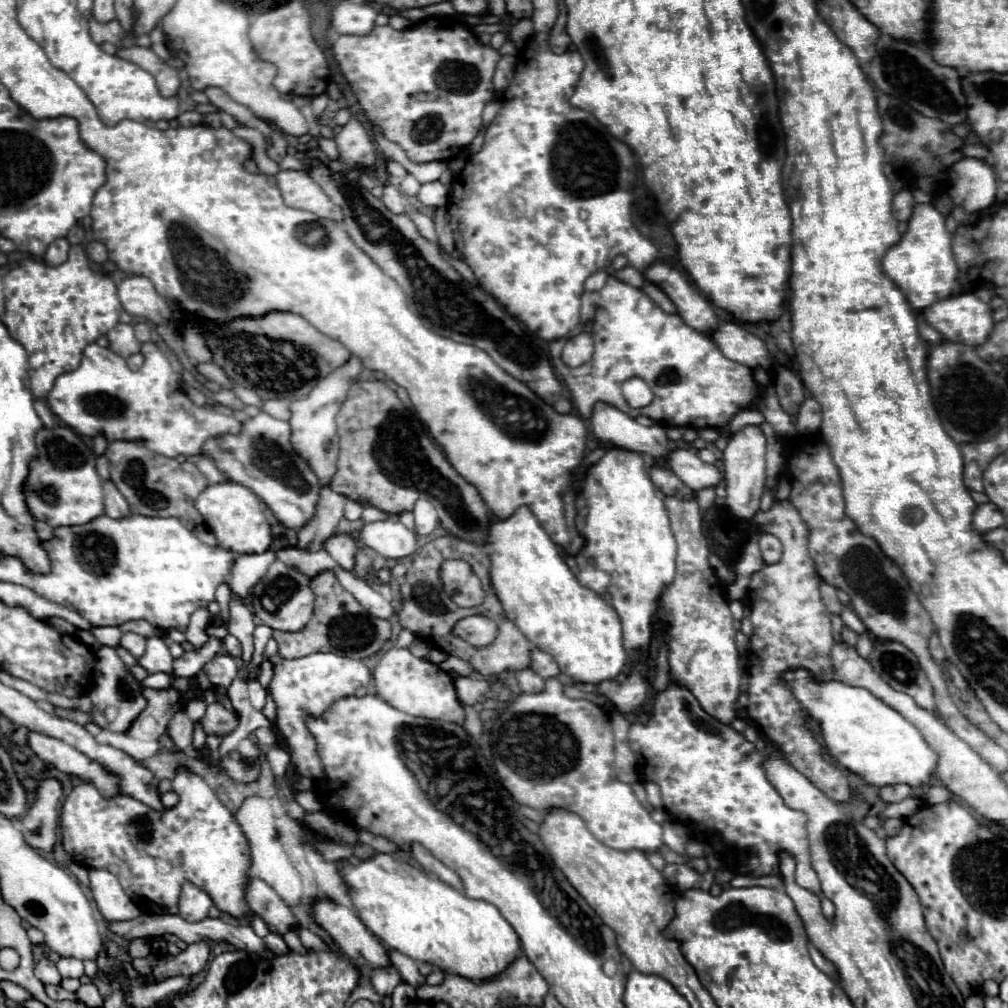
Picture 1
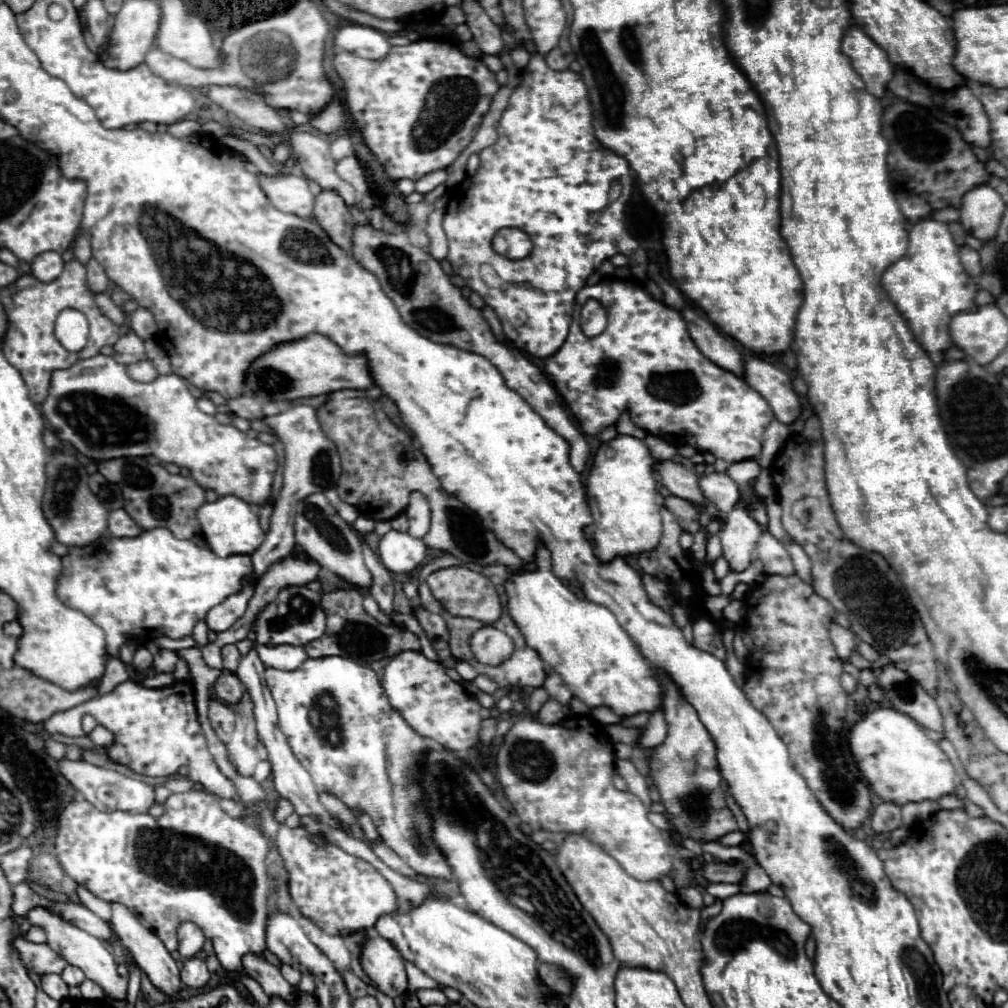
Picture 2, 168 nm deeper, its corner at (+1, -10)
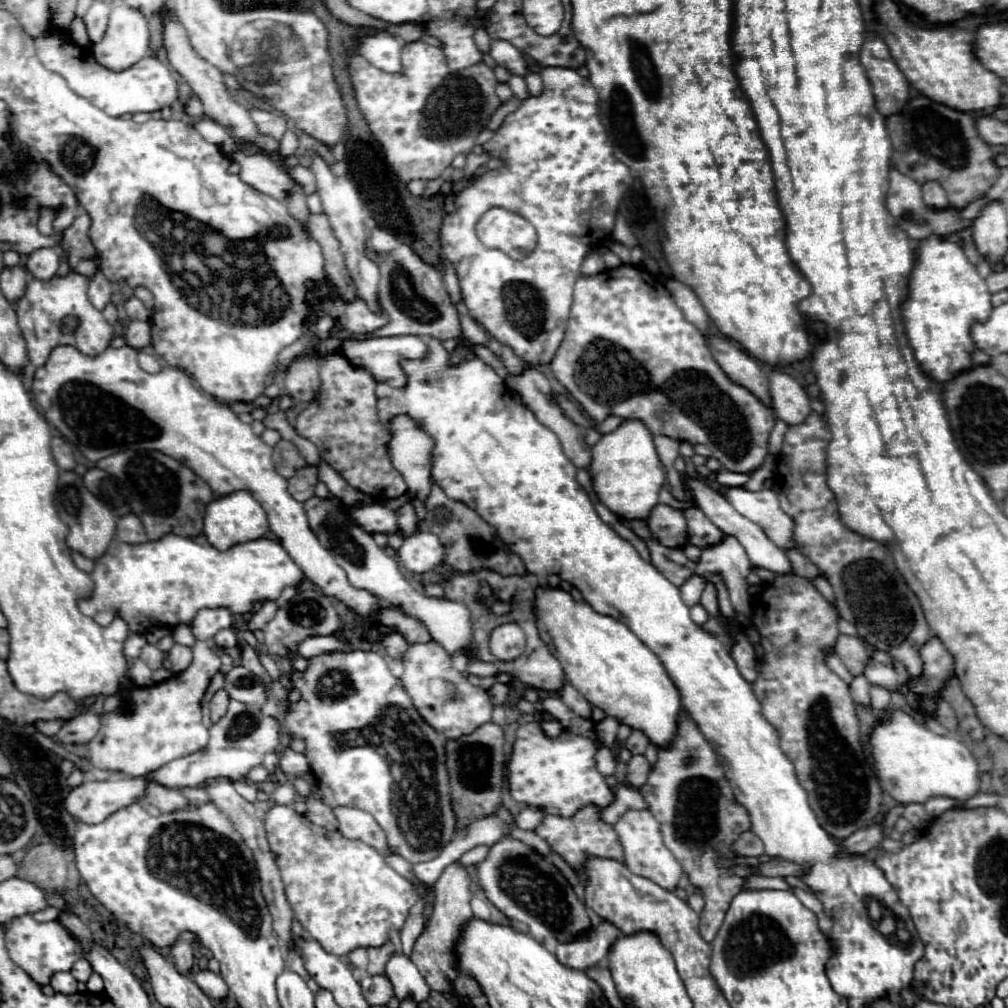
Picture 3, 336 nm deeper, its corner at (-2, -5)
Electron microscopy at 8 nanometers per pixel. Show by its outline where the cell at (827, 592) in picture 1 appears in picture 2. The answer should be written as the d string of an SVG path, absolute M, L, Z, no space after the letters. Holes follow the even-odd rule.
M831 622L829 632L831 632L831 640L833 640L835 648L837 648L839 658L841 658L841 660L847 660L849 654L851 654L851 652L855 650L855 646L857 646L857 638L855 638L855 634L853 634L849 628L839 626L837 622Z

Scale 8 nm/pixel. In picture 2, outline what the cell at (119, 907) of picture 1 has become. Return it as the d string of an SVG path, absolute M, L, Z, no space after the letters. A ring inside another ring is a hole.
M111 902L111 926L113 926L115 934L117 934L119 938L123 938L123 944L129 948L129 952L131 952L135 964L149 976L149 980L151 980L159 990L163 990L165 994L175 994L175 992L181 988L179 968L177 968L173 956L169 954L169 950L165 948L165 944L163 944L151 930L147 930L147 928L135 918L135 914L133 914L127 906L123 906L123 904L119 904L119 902Z

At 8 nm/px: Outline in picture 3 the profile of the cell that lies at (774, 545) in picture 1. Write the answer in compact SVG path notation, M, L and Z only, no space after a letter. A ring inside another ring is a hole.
M790 549L790 551L786 551L786 553L788 553L790 561L792 561L792 567L794 567L794 573L796 573L796 575L800 575L800 577L804 577L804 579L816 579L818 575L822 575L822 571L820 571L806 555L802 555L800 551Z

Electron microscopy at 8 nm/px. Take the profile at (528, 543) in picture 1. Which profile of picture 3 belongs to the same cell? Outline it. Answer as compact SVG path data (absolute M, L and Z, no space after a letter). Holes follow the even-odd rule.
M538 589L538 629L550 651L564 667L566 679L606 715L616 717L618 723L642 731L656 747L670 747L678 735L678 713L682 709L680 693L658 657L618 619L596 613L588 603L576 603L570 593L562 589Z

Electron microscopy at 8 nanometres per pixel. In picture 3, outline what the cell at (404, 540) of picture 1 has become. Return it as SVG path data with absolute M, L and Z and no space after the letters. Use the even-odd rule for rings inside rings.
M420 531L404 539L398 549L398 561L412 573L424 573L444 563L446 551L434 533Z

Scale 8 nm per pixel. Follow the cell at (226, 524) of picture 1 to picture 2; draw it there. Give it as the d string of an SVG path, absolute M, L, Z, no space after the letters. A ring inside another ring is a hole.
M219 496L215 502L205 502L197 510L197 520L201 524L201 532L207 540L207 546L215 550L215 554L219 556L253 554L263 544L263 538L265 538L265 532L261 530L257 514L245 500L237 496Z

